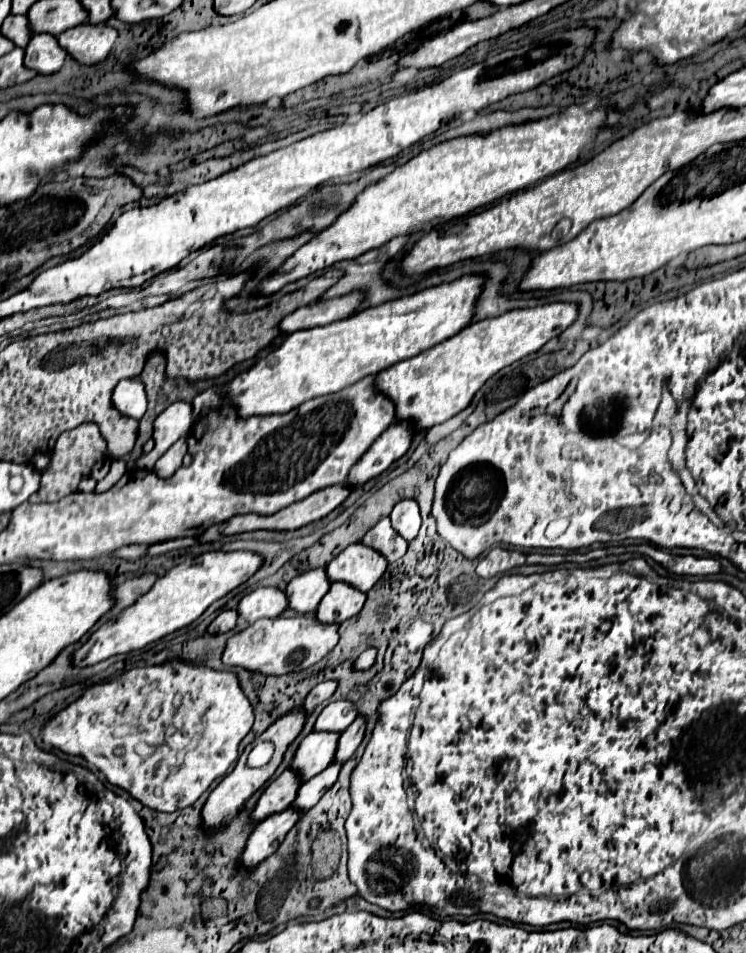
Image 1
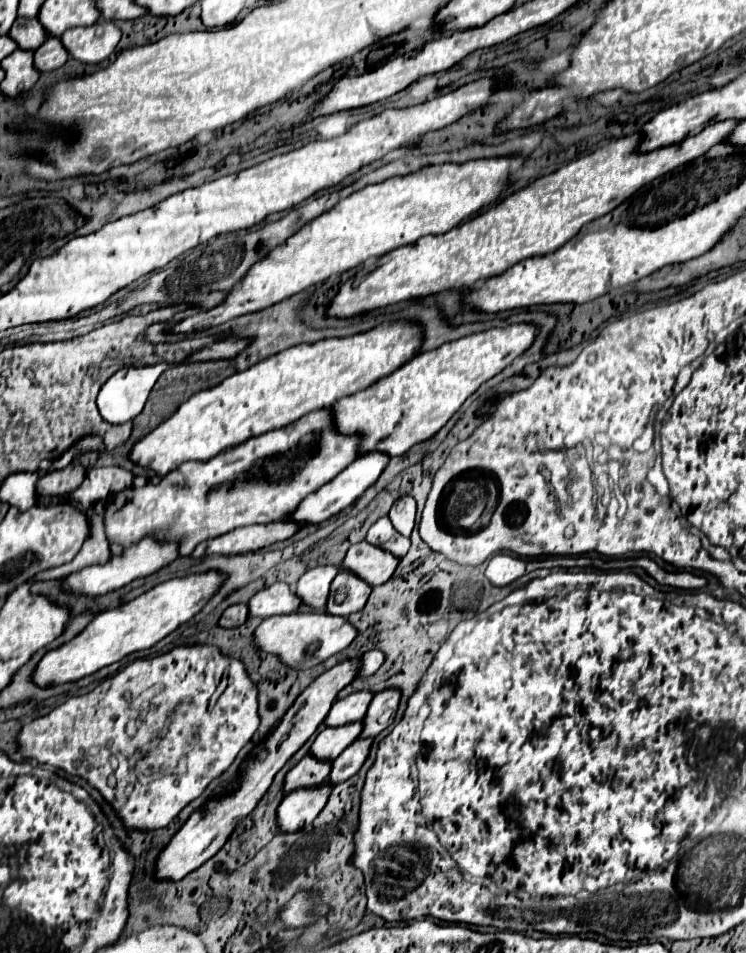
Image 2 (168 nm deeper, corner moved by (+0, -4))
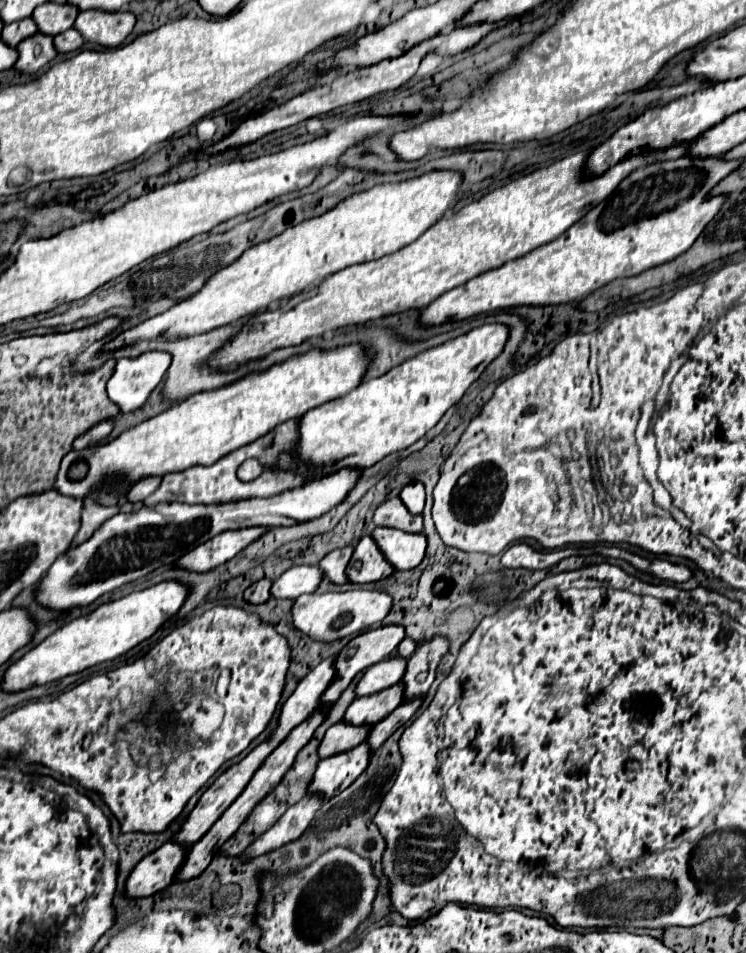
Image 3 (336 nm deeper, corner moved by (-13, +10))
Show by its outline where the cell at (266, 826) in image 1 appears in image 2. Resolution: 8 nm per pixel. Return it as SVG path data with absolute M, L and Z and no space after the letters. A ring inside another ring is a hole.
M318 786L314 790L296 790L288 794L278 806L278 830L288 834L308 826L324 808L330 792L330 786Z

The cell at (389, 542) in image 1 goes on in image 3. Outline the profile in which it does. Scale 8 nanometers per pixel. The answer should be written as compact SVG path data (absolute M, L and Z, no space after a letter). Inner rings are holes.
M391 498L383 502L375 514L373 514L375 526L393 526L405 532L421 532L423 530L423 518L421 514L411 514L401 498Z

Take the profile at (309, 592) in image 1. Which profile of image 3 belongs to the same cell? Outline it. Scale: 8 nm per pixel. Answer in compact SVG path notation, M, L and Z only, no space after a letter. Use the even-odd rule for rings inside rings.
M345 546L345 548L339 548L335 552L329 552L319 568L325 572L327 578L331 578L331 582L335 584L345 584L347 582L347 574L345 574L345 568L351 560L351 554L353 554L353 546Z

